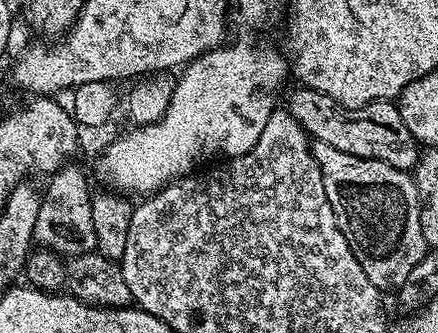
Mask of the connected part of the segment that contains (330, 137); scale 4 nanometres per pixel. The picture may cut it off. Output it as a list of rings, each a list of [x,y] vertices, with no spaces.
[[[298,87],[295,90],[295,93],[290,97],[288,112],[302,124],[302,129],[314,141],[322,141],[328,147],[336,147],[336,151],[344,151],[348,155],[383,161],[397,169],[410,171],[418,164],[420,142],[412,135],[412,131],[408,131],[408,127],[400,115],[398,106],[393,100],[369,101],[369,103],[362,105],[358,109],[349,109],[338,104],[336,99],[332,99],[315,89]]]

